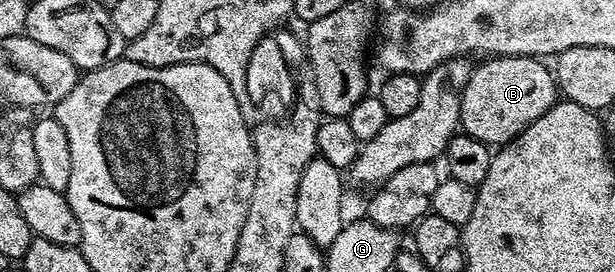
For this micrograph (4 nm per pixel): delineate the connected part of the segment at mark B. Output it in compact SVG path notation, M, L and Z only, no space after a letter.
M500 55L487 58L470 72L468 85L464 85L464 93L460 101L460 127L465 134L479 139L487 145L505 145L511 143L521 131L528 129L536 117L548 113L555 103L559 102L560 92L555 72L545 67L541 58L532 55Z

